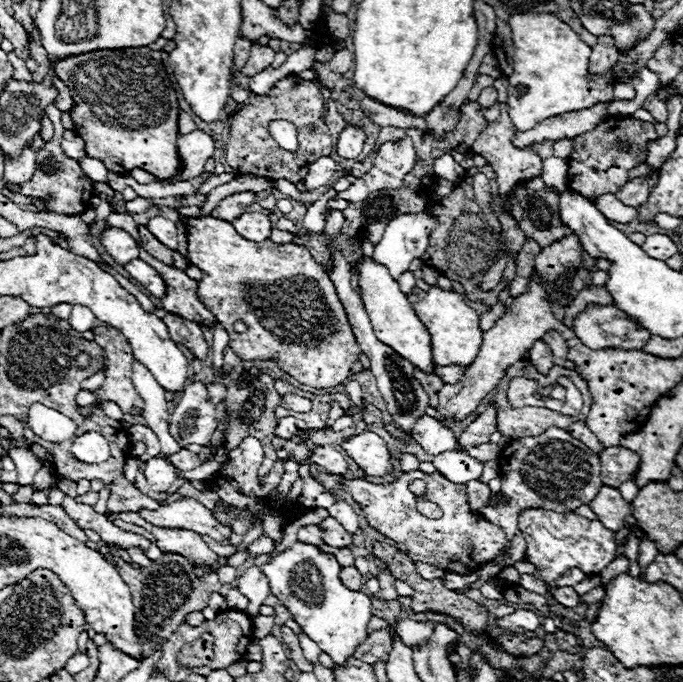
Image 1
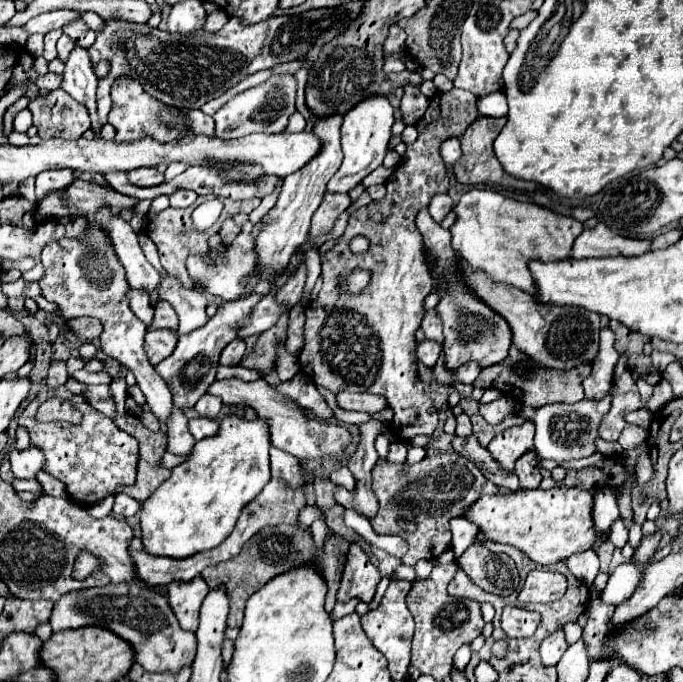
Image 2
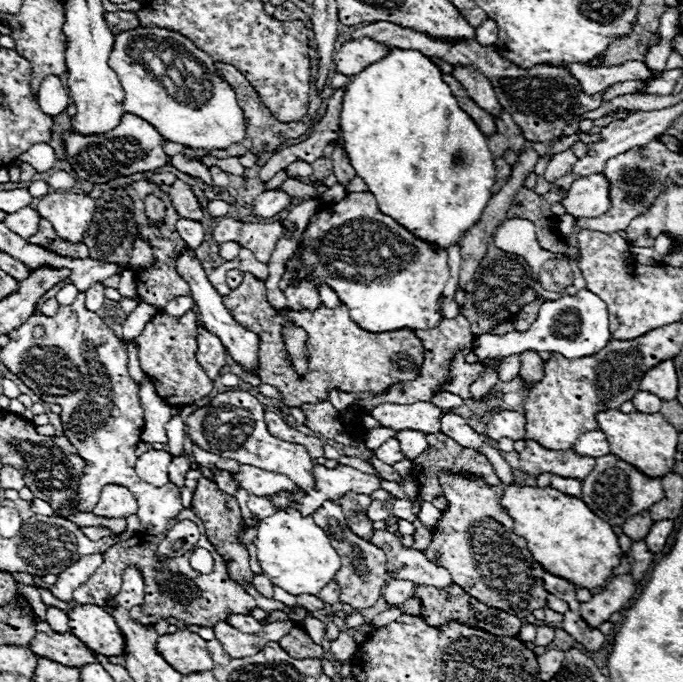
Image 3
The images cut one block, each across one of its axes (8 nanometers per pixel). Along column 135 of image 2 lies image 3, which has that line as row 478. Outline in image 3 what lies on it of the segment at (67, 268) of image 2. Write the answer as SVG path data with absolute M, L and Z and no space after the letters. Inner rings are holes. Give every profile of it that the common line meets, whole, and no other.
M316 464L314 466L314 490L304 492L304 496L298 502L298 512L312 516L318 506L326 500L338 500L342 494L356 492L356 494L372 494L380 488L378 478L368 476L356 468L350 466L338 466L338 468L326 468Z

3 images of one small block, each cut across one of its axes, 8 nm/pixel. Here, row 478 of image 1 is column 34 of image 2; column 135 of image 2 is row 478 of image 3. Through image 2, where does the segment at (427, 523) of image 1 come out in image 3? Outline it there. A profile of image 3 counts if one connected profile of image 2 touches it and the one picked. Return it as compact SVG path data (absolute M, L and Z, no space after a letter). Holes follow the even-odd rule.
M440 472L438 480L440 480L440 486L448 500L448 508L442 512L442 516L436 522L436 528L432 532L432 542L426 550L430 562L446 568L452 574L454 584L462 586L462 590L466 590L466 594L470 594L472 598L486 602L486 606L506 610L508 614L518 614L518 618L526 618L534 610L546 608L548 592L544 590L544 582L542 582L544 570L532 558L532 554L526 546L526 540L520 538L518 534L514 534L512 518L500 504L504 486L488 486L478 476L450 474L450 472Z

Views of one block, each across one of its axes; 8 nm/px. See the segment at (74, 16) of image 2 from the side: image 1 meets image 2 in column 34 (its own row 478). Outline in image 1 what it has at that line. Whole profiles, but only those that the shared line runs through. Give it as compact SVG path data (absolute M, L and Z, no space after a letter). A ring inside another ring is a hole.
M18 448L18 450L10 450L8 456L14 460L16 464L16 472L18 472L18 484L20 486L28 486L34 480L34 474L38 472L38 468L42 466L42 462L28 450L28 448Z

